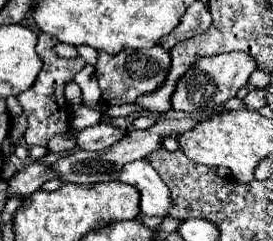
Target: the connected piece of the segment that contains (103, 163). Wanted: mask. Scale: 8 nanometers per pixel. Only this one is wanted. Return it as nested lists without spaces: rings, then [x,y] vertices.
[[[171,119],[171,121],[157,121],[155,125],[151,125],[149,129],[143,131],[131,131],[127,137],[123,137],[121,141],[113,143],[109,149],[103,151],[81,151],[75,149],[71,155],[61,157],[57,163],[53,163],[53,169],[59,171],[61,181],[67,183],[79,183],[79,185],[87,185],[87,183],[103,183],[103,181],[115,181],[119,179],[121,167],[125,167],[125,163],[137,161],[137,159],[145,159],[151,151],[159,149],[163,139],[169,135],[183,135],[185,131],[193,129],[201,119]]]

